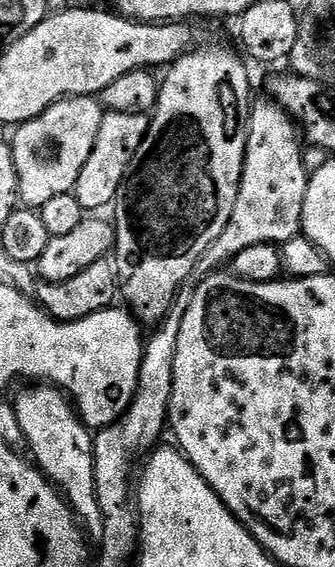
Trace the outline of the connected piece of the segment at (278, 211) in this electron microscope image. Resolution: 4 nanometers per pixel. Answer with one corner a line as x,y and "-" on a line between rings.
271,100
263,101
253,101
250,106
244,167
234,216
230,216
230,224
226,224
222,236
198,260
197,279
217,273
223,262
224,265
231,263
244,248
254,248
254,244
283,244
301,233
302,204
306,204
310,177
303,163
302,131
282,107

